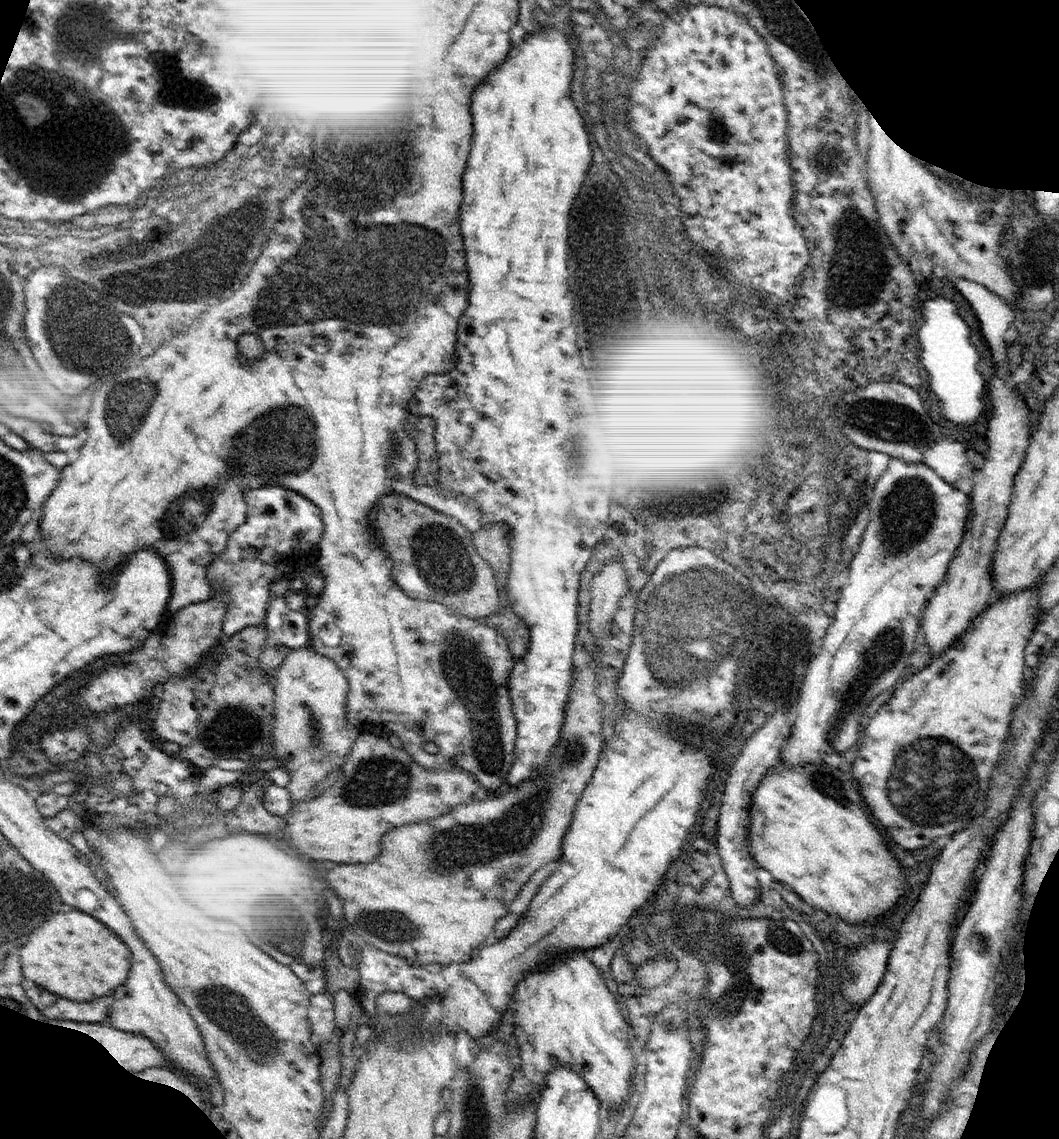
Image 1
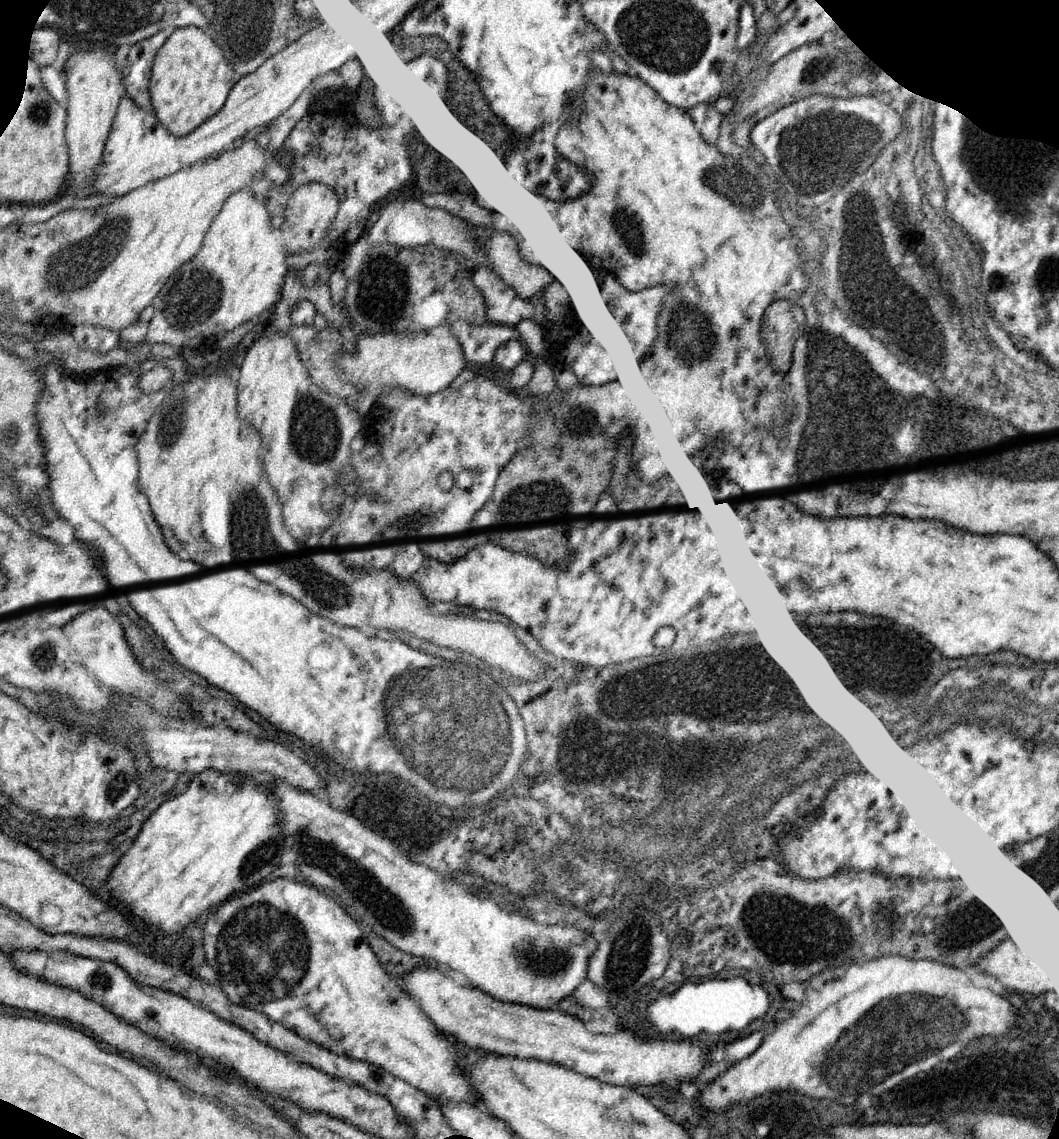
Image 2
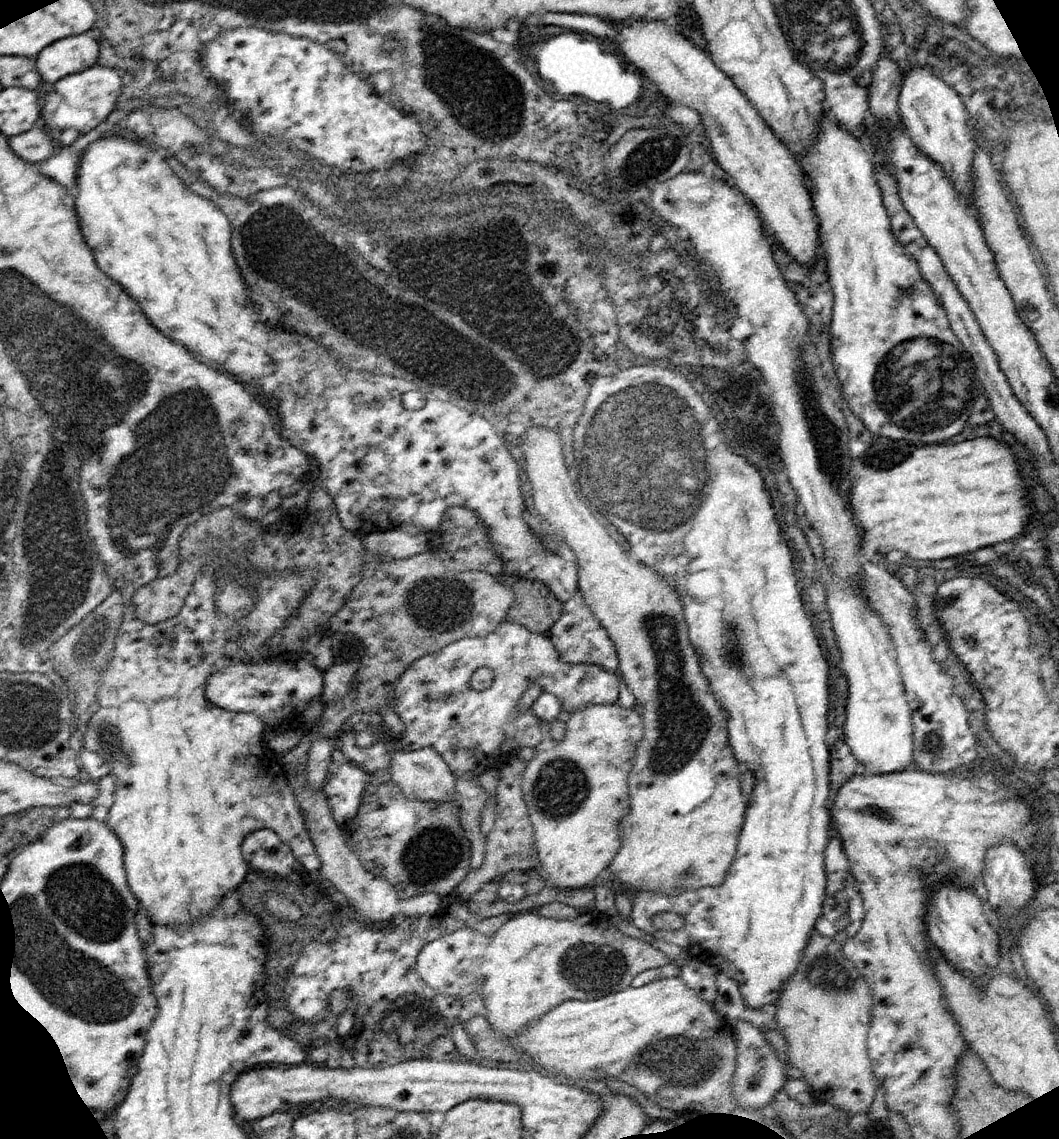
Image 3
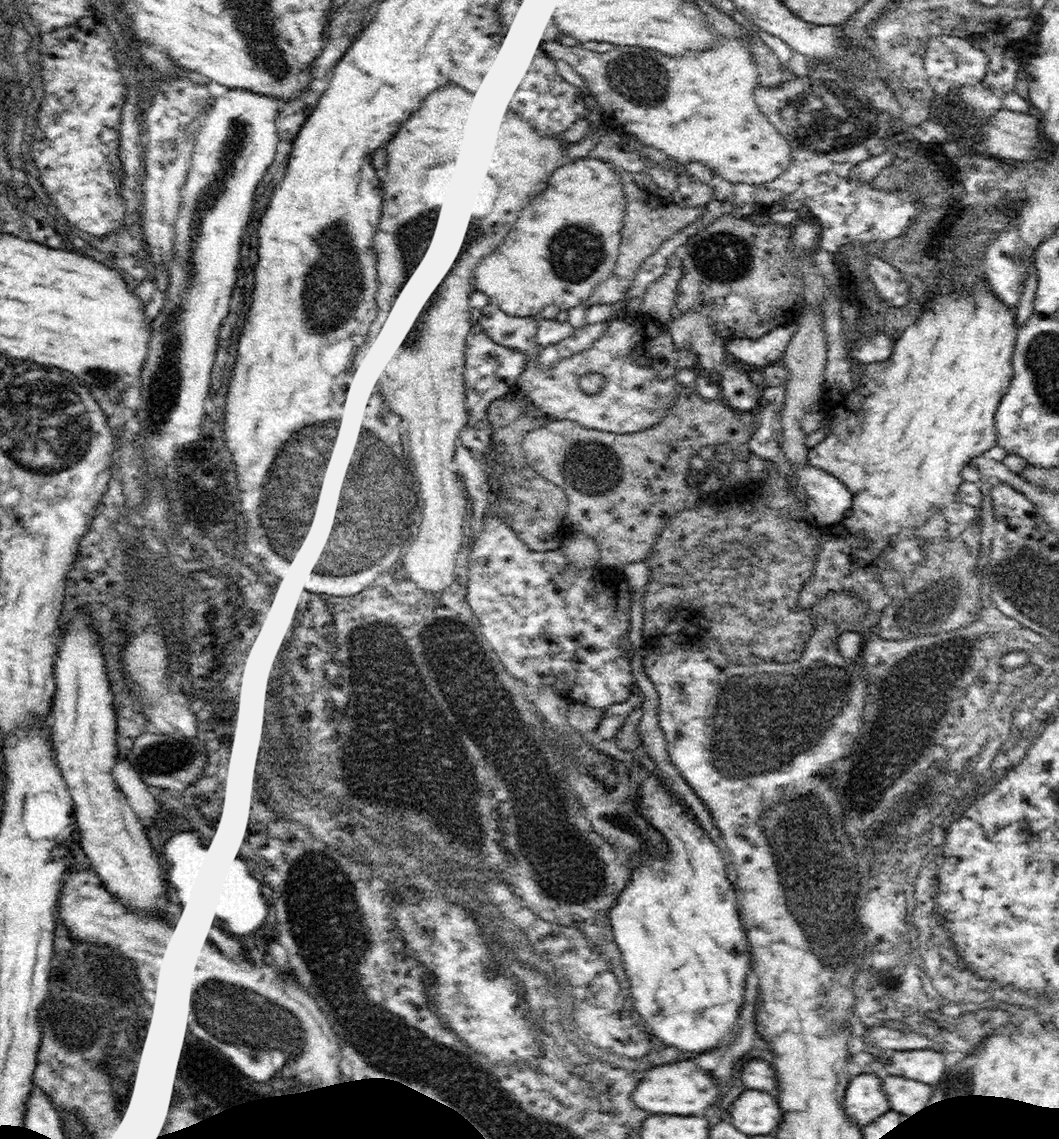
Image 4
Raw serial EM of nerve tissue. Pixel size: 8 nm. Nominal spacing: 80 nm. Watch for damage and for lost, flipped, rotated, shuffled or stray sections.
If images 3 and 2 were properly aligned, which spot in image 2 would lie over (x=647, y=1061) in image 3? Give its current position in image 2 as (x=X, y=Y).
(x=100, y=246)

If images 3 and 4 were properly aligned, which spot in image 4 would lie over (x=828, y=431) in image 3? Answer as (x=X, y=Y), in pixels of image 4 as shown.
(x=148, y=430)

